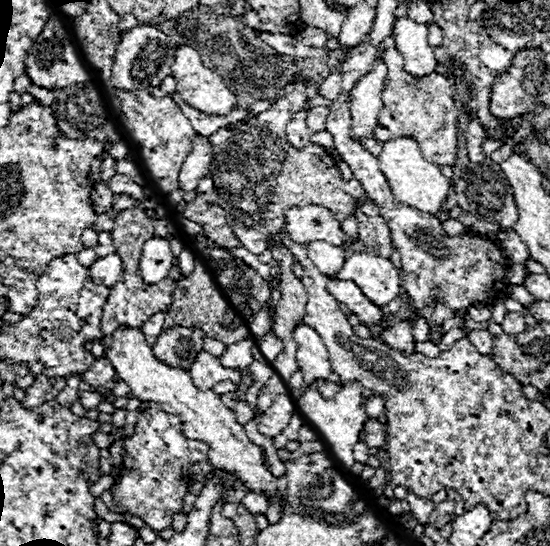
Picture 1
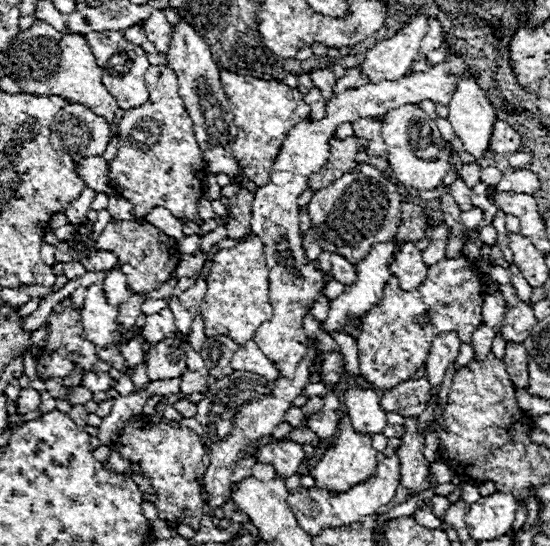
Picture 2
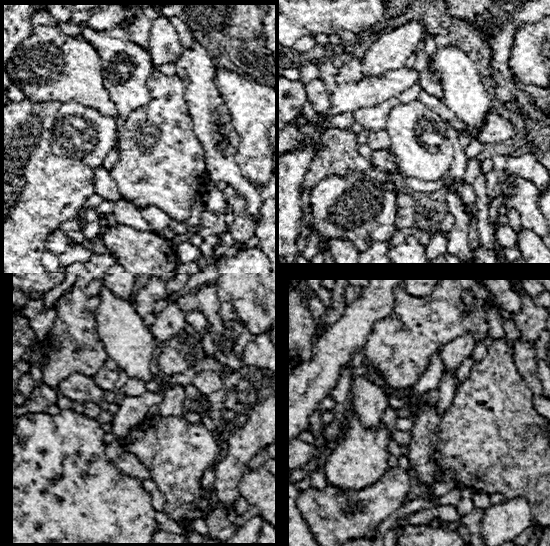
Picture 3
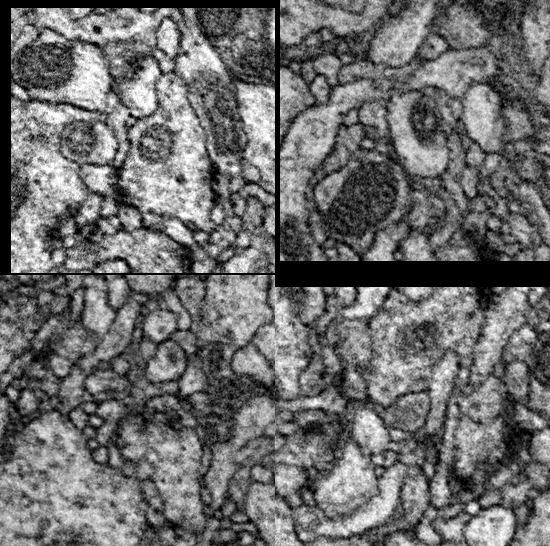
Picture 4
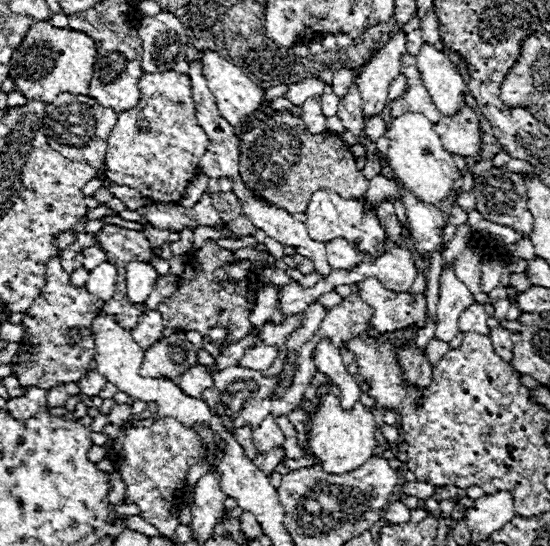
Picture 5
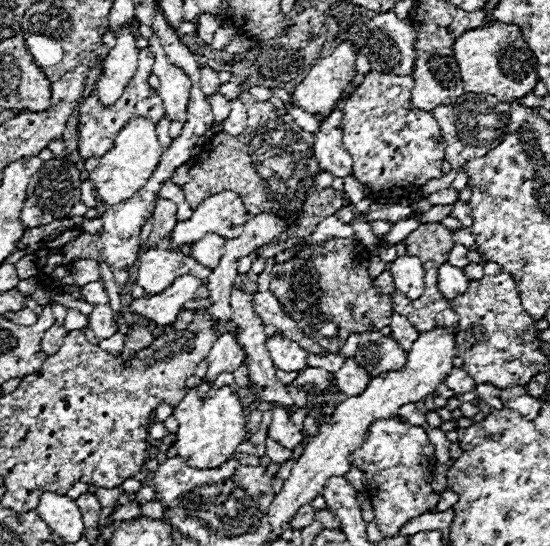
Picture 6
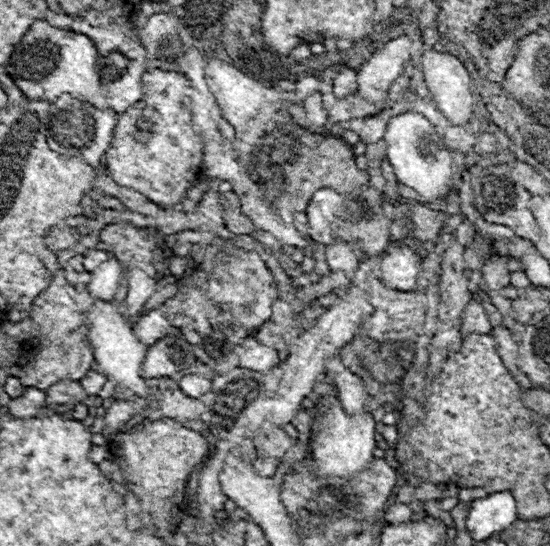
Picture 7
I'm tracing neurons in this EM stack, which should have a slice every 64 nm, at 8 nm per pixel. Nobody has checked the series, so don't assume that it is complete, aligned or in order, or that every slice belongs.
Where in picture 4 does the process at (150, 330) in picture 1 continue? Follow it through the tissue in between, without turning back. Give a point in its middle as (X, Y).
(159, 325)

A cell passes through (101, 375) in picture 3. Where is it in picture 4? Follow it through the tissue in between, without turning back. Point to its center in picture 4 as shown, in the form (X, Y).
(103, 380)

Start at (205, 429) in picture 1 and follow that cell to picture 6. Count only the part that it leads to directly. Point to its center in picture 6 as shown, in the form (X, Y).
(432, 353)

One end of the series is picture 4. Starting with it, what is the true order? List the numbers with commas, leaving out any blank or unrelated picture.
4, 2, 3, 7, 5, 6, 1

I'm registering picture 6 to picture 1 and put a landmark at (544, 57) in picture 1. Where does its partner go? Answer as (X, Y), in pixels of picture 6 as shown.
(1, 54)

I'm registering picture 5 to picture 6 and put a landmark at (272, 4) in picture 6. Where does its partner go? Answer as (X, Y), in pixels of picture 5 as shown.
(277, 4)

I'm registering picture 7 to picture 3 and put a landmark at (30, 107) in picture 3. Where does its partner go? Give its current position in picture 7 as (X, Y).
(27, 103)

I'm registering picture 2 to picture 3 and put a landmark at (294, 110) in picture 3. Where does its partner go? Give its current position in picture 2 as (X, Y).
(291, 120)

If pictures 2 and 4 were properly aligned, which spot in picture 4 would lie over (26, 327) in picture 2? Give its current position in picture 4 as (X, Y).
(26, 328)

